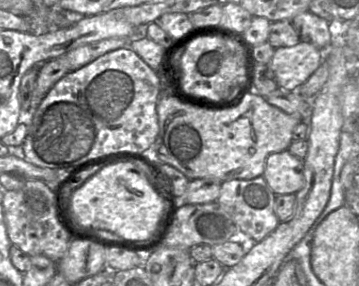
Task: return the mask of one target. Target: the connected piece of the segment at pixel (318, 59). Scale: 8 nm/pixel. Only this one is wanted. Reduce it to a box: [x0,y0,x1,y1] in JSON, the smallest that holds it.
[270,40,323,91]

